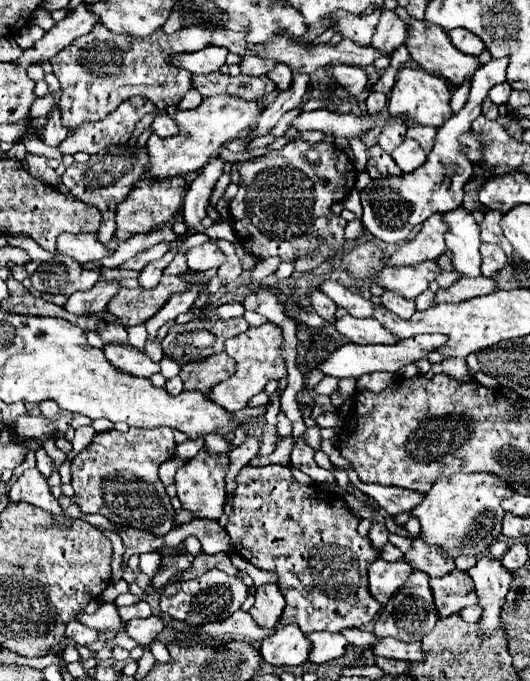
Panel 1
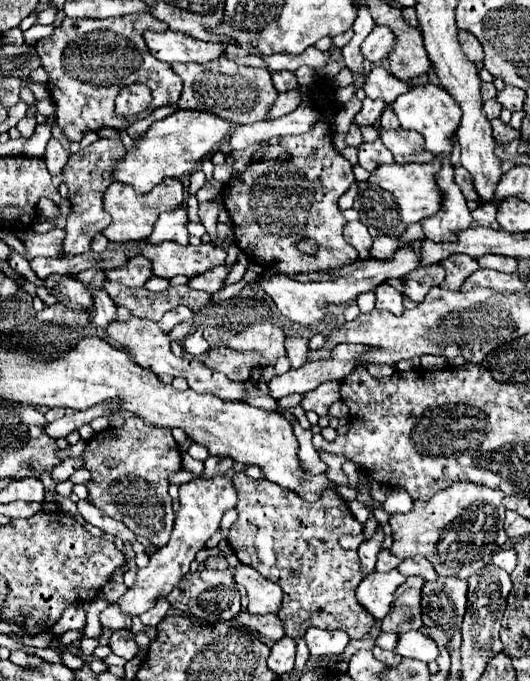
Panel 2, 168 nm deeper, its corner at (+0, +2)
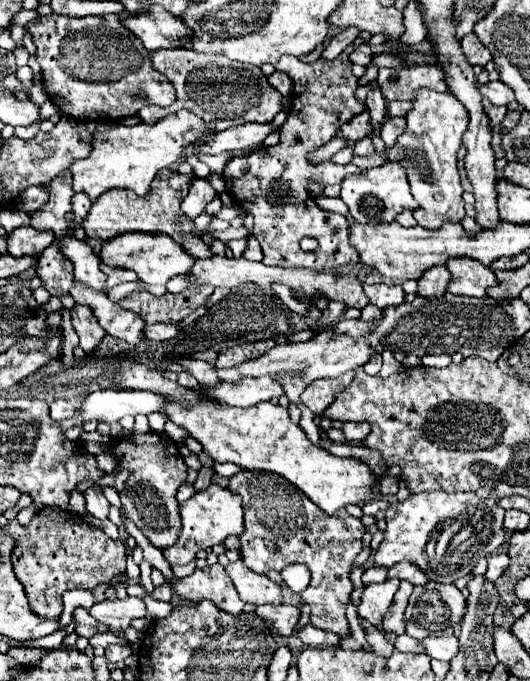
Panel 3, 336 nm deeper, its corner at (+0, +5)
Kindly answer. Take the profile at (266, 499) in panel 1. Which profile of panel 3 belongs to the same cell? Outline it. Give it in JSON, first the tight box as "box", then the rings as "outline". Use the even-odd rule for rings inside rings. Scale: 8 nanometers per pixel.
{"box":[227,470,365,638],"outline":[[[243,470],[229,480],[227,488],[243,498],[245,530],[239,536],[239,552],[245,566],[277,582],[283,588],[283,604],[297,608],[307,604],[311,608],[311,626],[329,630],[339,638],[351,638],[345,608],[353,592],[349,572],[361,552],[361,536],[365,534],[361,520],[349,516],[345,508],[337,510],[337,514],[323,512],[299,488],[273,472],[251,474],[249,470]],[[291,562],[307,564],[311,570],[311,582],[301,594],[291,592],[279,576],[281,568]]]}

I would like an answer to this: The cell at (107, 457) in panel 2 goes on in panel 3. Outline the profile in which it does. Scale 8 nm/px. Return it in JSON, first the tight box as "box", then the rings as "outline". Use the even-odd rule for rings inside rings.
{"box":[111,432,187,548],"outline":[[[165,432],[129,434],[113,438],[111,456],[121,470],[129,472],[125,488],[119,492],[123,504],[123,518],[131,520],[157,548],[169,548],[179,538],[181,518],[175,494],[187,478],[187,466],[177,450],[177,444]]]}

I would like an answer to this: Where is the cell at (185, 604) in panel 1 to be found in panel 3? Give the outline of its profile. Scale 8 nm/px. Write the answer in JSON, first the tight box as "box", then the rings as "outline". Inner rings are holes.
{"box":[173,564,243,614],"outline":[[[221,564],[205,566],[201,570],[197,568],[191,576],[175,578],[173,590],[189,606],[201,600],[211,600],[227,614],[239,614],[243,610],[243,602]]]}

